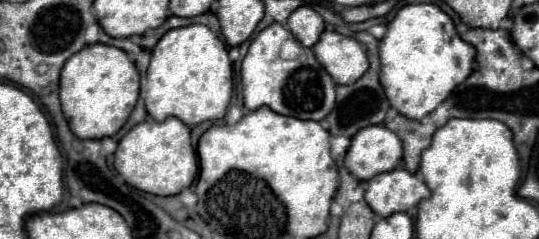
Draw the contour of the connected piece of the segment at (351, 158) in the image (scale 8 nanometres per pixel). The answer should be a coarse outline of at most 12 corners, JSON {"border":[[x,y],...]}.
{"border":[[385,126],[351,138],[345,168],[357,180],[395,170],[401,140]]}

